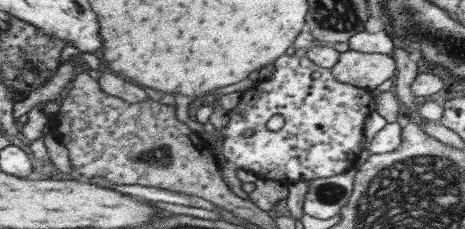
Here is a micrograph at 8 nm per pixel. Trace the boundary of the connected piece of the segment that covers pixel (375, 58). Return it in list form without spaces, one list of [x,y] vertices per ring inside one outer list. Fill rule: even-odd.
[[[346,50],[340,53],[331,71],[337,82],[349,84],[361,90],[373,91],[395,73],[391,56],[381,53],[359,53]]]

